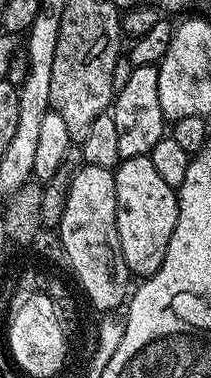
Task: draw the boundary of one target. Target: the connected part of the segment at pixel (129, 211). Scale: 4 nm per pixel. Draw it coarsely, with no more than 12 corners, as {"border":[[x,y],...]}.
{"border":[[149,156],[114,170],[120,248],[131,275],[164,264],[178,192]]}

